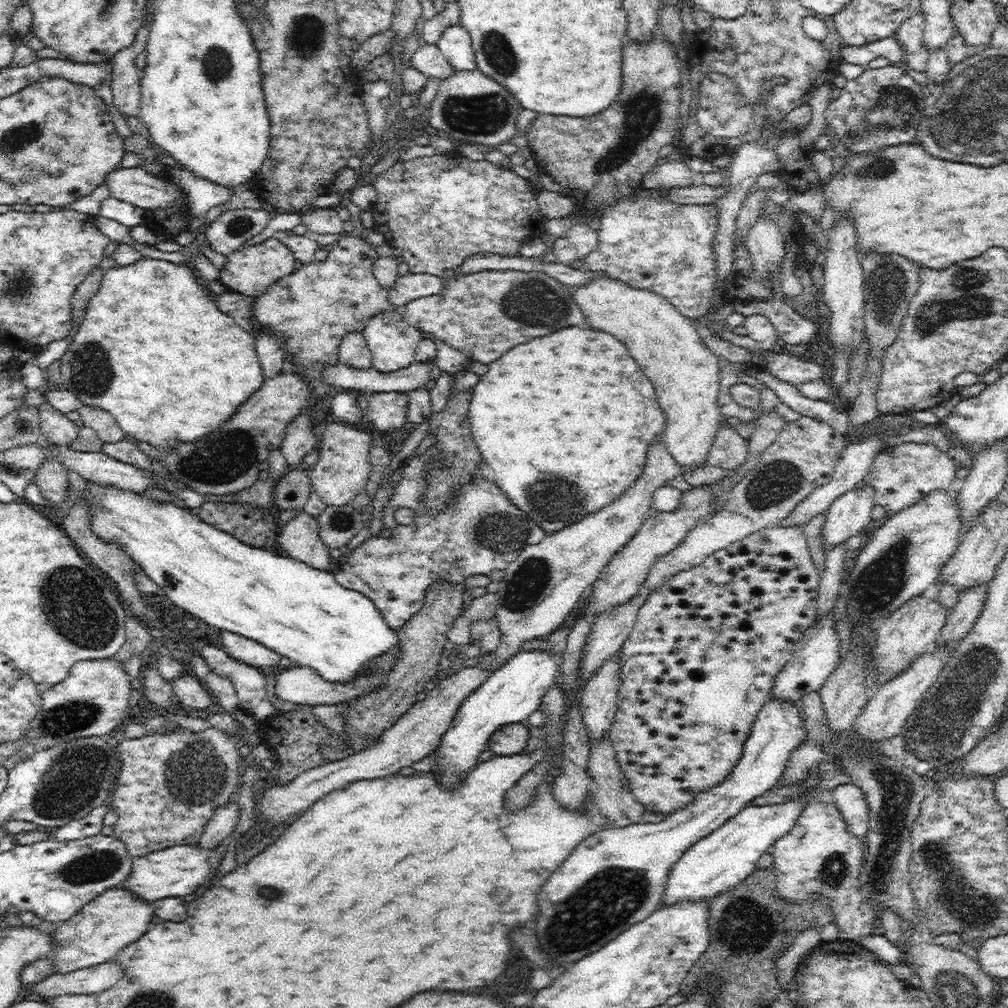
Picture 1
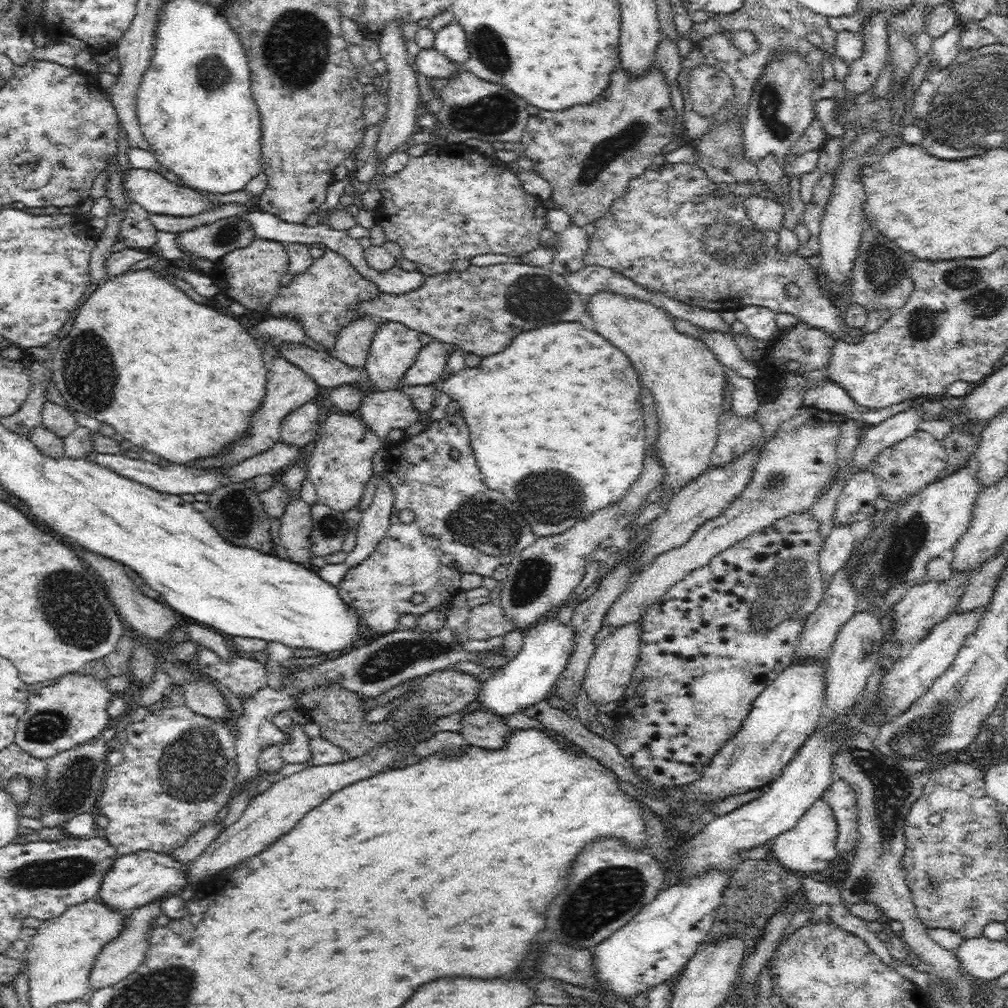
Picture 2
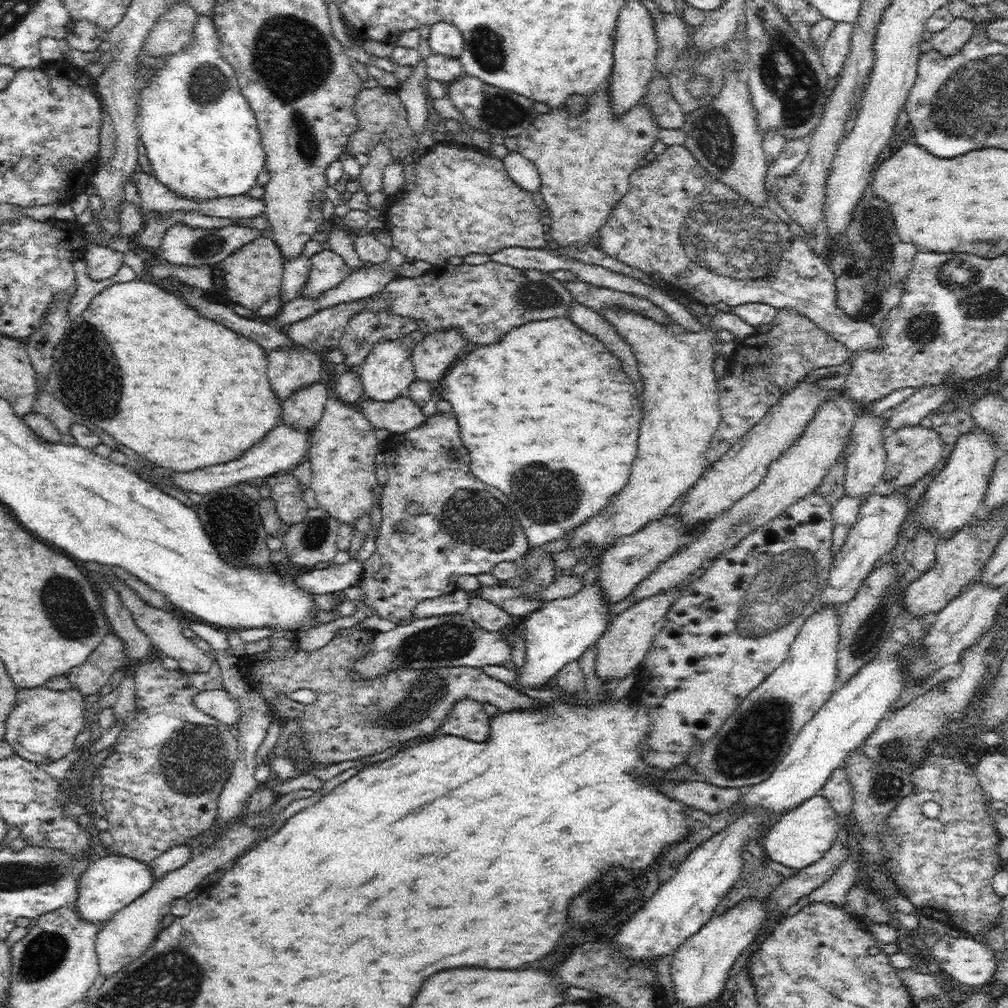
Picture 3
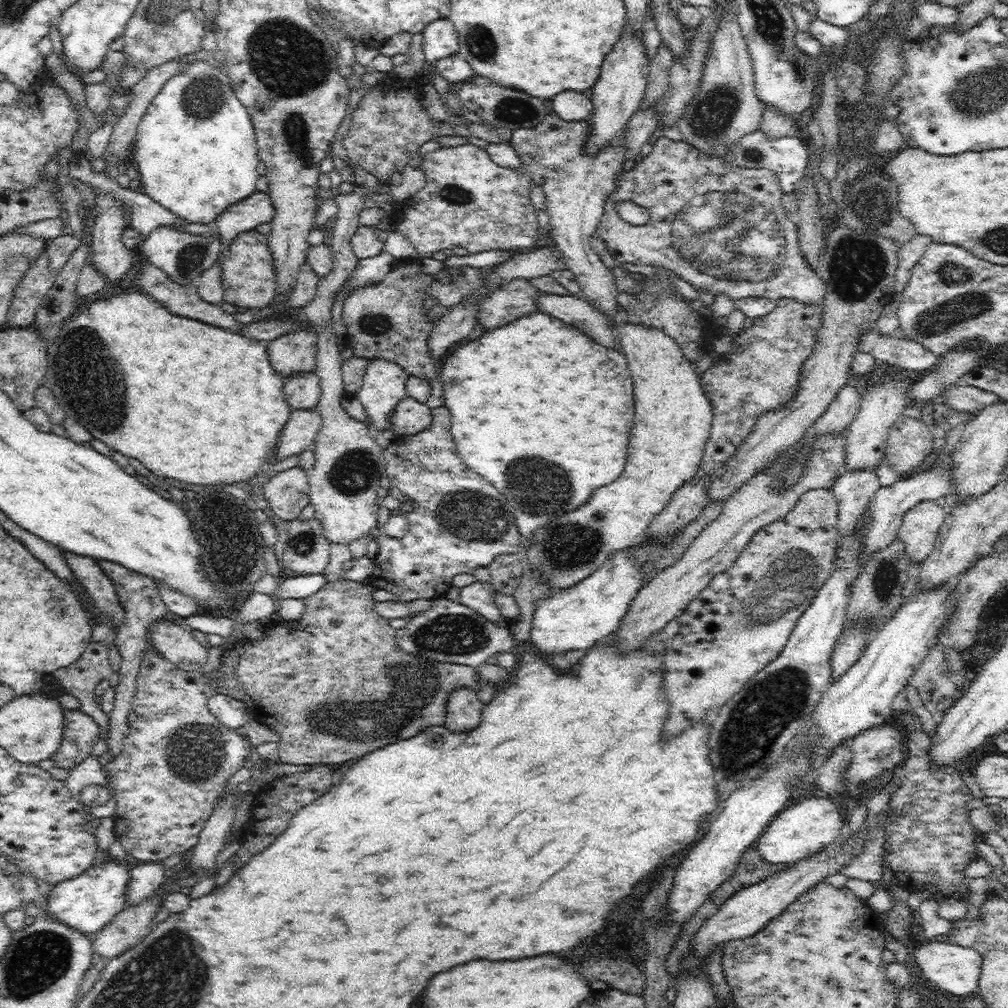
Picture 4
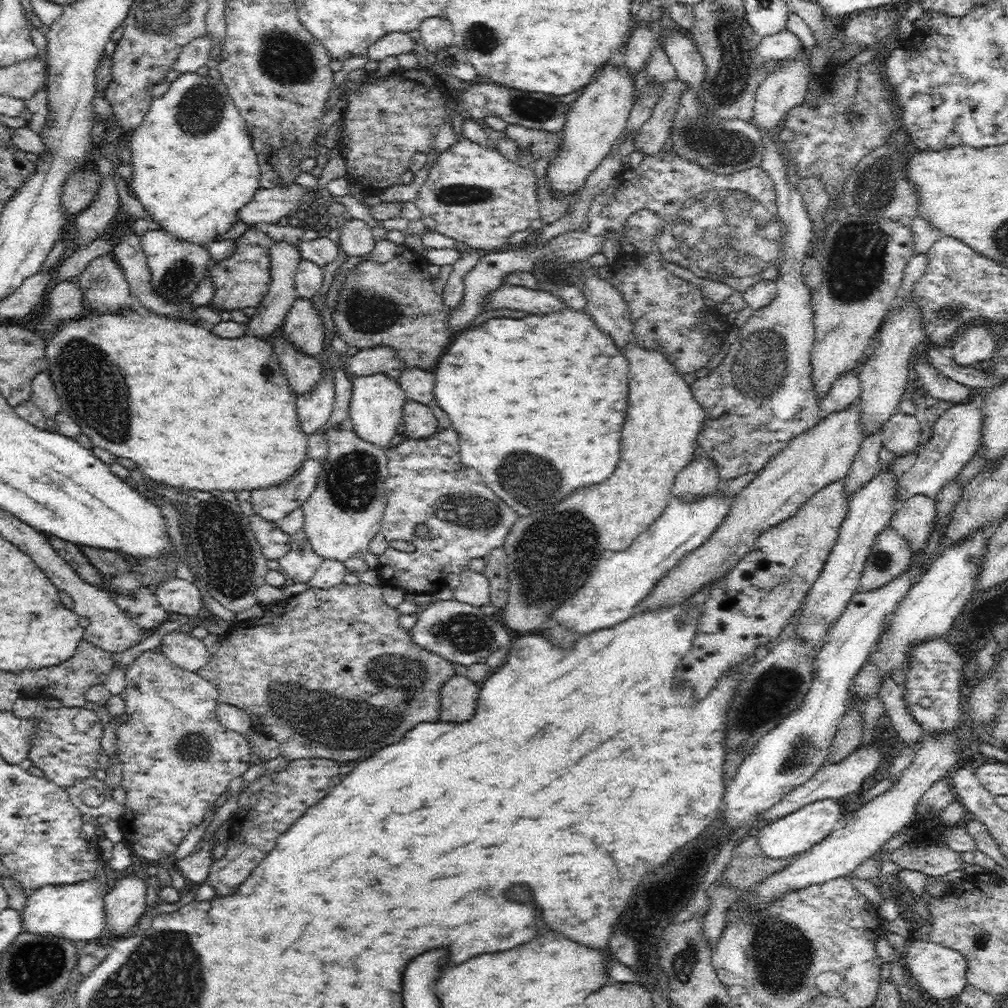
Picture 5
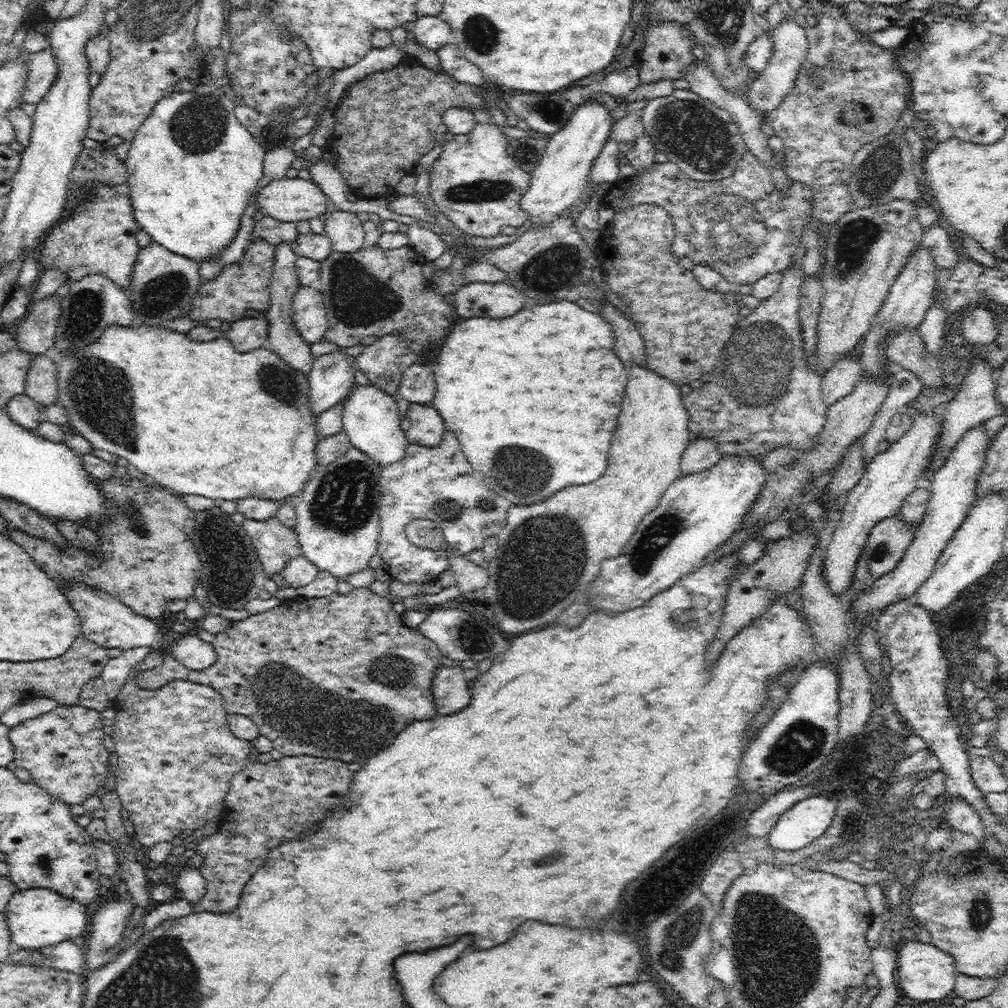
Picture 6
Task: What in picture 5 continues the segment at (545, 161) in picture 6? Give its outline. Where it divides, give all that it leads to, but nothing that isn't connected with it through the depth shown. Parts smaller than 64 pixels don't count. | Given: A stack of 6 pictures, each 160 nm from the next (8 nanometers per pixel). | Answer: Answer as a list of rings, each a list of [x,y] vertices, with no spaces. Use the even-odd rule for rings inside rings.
[[[626,65],[606,66],[594,84],[588,84],[582,94],[569,105],[566,122],[560,131],[561,144],[557,156],[550,160],[546,179],[554,198],[564,198],[586,185],[592,172],[607,158],[626,128],[634,106],[634,77]]]

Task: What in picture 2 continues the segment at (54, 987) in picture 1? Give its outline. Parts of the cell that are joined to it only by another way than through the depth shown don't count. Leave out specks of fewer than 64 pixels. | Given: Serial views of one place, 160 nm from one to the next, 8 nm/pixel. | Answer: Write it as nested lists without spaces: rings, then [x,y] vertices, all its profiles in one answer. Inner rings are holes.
[[[168,897],[144,904],[136,910],[132,910],[131,914],[124,920],[124,930],[120,932],[118,938],[114,938],[112,942],[108,942],[106,946],[98,954],[96,962],[90,971],[89,986],[94,991],[106,986],[112,986],[116,982],[124,980],[126,976],[132,974],[140,966],[147,953],[149,942],[149,932],[151,931],[151,923],[155,918],[162,914],[161,902]]]

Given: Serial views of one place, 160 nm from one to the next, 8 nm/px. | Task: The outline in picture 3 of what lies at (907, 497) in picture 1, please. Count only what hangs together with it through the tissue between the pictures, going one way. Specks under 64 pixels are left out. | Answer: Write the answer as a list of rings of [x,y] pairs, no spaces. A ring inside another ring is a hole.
[[[904,426],[888,432],[883,442],[886,451],[886,468],[883,480],[894,487],[908,486],[924,478],[938,464],[943,454],[943,442],[940,435],[924,426]]]

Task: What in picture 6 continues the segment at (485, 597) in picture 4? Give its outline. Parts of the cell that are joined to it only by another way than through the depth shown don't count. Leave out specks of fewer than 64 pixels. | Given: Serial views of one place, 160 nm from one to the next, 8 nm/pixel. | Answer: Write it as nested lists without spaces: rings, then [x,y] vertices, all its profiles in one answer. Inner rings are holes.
[[[452,554],[448,558],[448,568],[454,571],[457,586],[463,594],[476,592],[488,584],[489,572],[483,565],[470,561],[468,555]]]

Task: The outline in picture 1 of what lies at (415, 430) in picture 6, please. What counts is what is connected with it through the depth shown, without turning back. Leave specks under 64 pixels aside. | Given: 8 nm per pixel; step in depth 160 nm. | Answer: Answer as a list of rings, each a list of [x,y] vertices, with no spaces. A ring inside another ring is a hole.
[[[377,392],[372,396],[365,396],[368,406],[364,410],[366,420],[373,427],[382,432],[391,432],[395,428],[403,427],[408,422],[409,396],[405,392]]]

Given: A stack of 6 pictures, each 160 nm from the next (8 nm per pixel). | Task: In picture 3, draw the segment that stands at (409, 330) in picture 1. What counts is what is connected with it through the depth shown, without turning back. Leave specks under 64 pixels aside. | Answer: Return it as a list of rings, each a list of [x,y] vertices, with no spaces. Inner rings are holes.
[[[427,328],[425,332],[416,329],[407,337],[376,343],[358,368],[364,387],[364,398],[372,399],[372,401],[388,402],[396,397],[407,395],[410,385],[416,380],[415,368],[412,362],[413,348],[432,331],[434,331],[432,328]]]

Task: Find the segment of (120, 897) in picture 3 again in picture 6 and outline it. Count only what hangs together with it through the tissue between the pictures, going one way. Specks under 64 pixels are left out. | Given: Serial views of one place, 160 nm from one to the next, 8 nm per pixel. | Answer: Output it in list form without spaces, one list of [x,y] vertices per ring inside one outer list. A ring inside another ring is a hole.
[[[49,888],[18,890],[8,902],[4,915],[12,945],[30,950],[54,946],[68,939],[80,941],[90,920],[86,905],[78,903],[74,898],[65,898]]]

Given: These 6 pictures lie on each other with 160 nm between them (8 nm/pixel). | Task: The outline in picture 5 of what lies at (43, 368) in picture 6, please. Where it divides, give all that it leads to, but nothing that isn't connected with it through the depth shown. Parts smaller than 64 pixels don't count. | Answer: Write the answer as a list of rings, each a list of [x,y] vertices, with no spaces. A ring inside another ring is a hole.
[[[48,369],[34,376],[31,401],[40,407],[46,419],[54,419],[60,412],[61,400]]]

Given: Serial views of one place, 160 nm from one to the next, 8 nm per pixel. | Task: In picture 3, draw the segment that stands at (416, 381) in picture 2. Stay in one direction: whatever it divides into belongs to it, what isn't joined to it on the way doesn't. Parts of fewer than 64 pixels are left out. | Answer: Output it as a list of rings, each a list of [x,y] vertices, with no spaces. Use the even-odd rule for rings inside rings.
[[[442,328],[428,333],[413,348],[412,362],[415,378],[434,382],[440,380],[453,363],[461,357],[467,344],[457,328]]]

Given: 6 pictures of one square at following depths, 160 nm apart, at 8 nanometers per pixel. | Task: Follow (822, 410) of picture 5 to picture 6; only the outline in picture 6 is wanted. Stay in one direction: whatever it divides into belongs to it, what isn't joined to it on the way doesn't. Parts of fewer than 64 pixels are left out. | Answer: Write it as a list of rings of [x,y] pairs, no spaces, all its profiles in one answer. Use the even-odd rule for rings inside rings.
[[[849,355],[842,356],[834,362],[834,366],[821,375],[821,391],[826,406],[838,402],[854,390],[856,382],[863,376],[863,366],[860,361]]]

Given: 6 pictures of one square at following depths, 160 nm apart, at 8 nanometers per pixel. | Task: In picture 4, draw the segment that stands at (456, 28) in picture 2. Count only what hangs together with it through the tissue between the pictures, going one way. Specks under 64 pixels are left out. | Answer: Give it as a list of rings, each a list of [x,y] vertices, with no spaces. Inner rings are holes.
[[[443,18],[430,22],[422,30],[425,59],[434,64],[438,59],[458,53],[459,36],[454,23]]]

